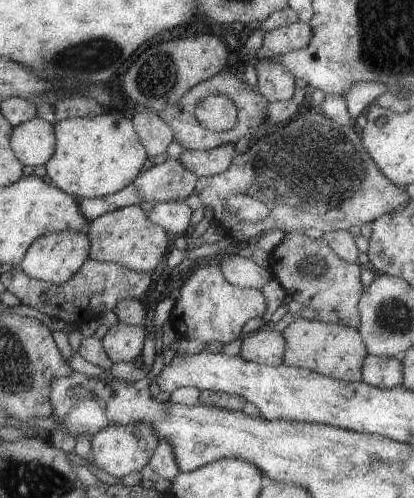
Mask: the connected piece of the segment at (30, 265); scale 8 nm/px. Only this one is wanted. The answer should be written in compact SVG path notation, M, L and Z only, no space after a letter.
M62 230L38 236L24 253L24 257L15 267L34 279L50 283L64 283L88 259L90 242L83 231Z

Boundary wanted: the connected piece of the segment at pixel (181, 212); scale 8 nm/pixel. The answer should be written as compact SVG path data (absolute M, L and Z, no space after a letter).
M163 201L156 203L145 213L147 218L166 233L183 235L190 227L192 210L183 201Z

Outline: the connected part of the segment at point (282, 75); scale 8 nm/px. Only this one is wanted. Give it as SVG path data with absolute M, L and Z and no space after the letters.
M263 52L255 58L256 77L258 80L257 92L268 103L278 100L289 100L295 90L295 80L279 65L272 63L270 58L263 58Z

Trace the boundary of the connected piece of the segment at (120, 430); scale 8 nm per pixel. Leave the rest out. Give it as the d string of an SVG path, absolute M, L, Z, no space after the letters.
M131 423L128 425L110 424L103 430L97 431L90 436L89 460L97 469L120 478L130 472L139 472L151 458L155 446L159 440L153 434L152 429L143 423Z

